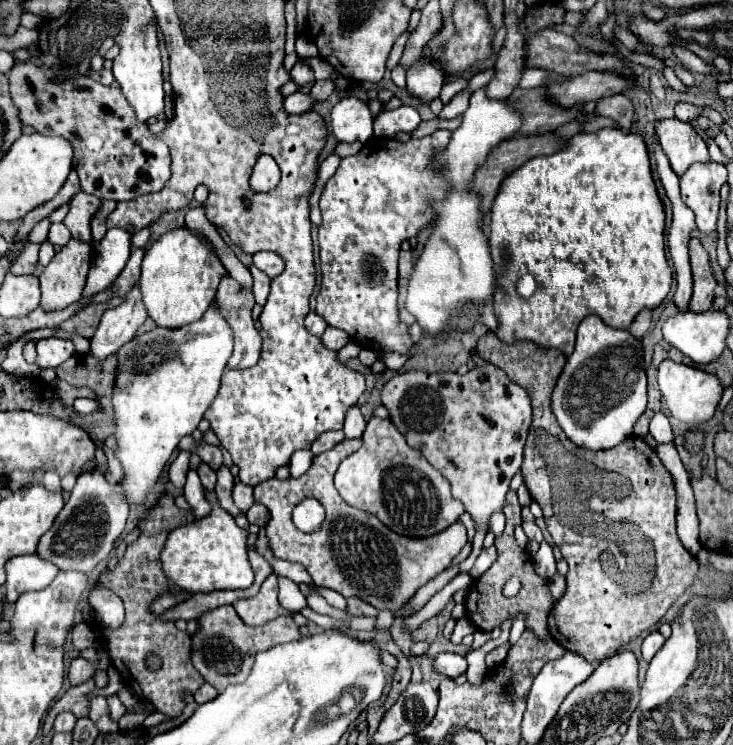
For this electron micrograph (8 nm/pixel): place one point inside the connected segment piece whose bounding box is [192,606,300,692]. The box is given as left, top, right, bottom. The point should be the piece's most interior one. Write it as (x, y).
(223, 649)

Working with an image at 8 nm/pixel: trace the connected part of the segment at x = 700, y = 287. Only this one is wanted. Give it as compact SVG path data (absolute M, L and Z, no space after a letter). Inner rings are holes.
M692 238L688 248L690 248L690 266L692 266L692 276L694 276L694 292L692 292L688 310L706 312L712 308L716 280L712 276L708 252L702 248L700 240Z

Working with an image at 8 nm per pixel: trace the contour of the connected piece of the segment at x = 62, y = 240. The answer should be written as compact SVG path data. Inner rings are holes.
M52 224L50 226L50 232L48 232L48 242L56 244L56 246L64 246L70 238L70 232L64 224Z

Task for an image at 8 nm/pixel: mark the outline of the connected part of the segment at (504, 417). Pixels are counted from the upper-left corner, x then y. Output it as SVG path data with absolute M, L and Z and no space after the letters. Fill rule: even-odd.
M484 362L464 376L456 372L426 374L416 370L396 374L382 388L382 404L388 408L390 420L404 434L408 444L422 452L422 456L450 482L452 496L464 504L464 510L474 520L474 528L488 528L490 516L494 512L502 512L510 480L522 464L522 448L532 420L528 392L514 384L500 368Z

